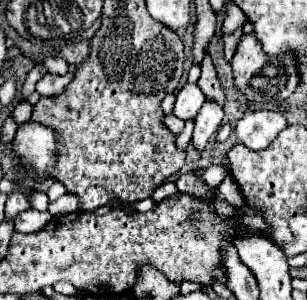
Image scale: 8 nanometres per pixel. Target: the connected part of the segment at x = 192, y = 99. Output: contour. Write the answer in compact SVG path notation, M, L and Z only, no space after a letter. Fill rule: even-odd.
M194 83L194 85L184 85L182 91L176 95L176 105L174 105L174 115L180 119L194 119L196 113L200 111L202 103L204 103L204 93L202 89Z

